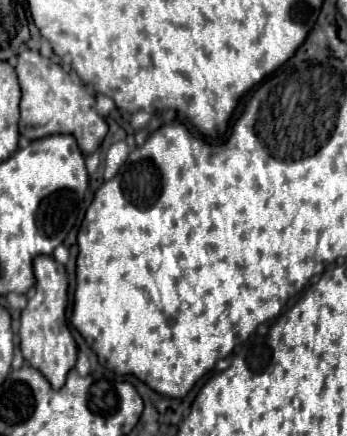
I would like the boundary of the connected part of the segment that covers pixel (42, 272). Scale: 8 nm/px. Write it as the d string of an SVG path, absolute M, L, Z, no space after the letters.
M39 255L33 261L35 271L35 289L29 295L27 307L21 311L21 327L19 327L19 347L25 357L25 361L31 367L37 367L45 379L49 379L51 387L59 391L65 385L65 375L75 367L77 363L77 345L75 339L67 327L65 309L67 309L67 271L61 263L57 263L49 255Z

